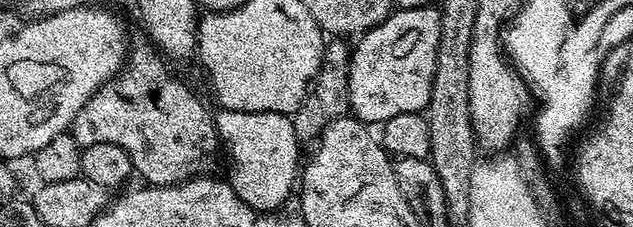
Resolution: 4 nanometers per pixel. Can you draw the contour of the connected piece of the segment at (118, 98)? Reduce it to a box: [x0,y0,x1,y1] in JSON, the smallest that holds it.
[70,34,222,187]

